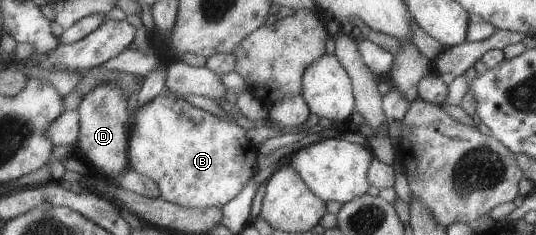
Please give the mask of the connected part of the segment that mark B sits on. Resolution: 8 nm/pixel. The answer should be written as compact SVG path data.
M156 94L143 106L135 107L129 128L127 158L129 168L149 177L157 185L159 196L183 208L222 207L253 177L256 169L257 146L246 138L245 130L236 123L222 121L186 102L184 98Z

